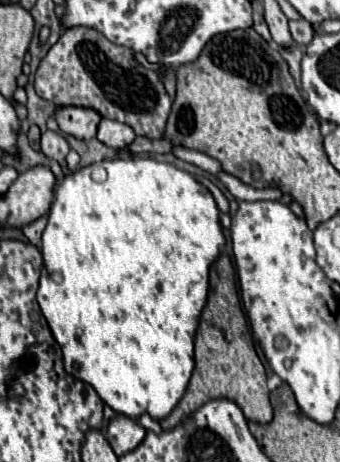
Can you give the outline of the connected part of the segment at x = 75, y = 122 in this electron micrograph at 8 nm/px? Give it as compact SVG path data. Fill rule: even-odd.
M65 106L55 108L55 120L61 132L75 136L77 140L91 140L97 134L97 124L101 122L101 116L89 108Z

